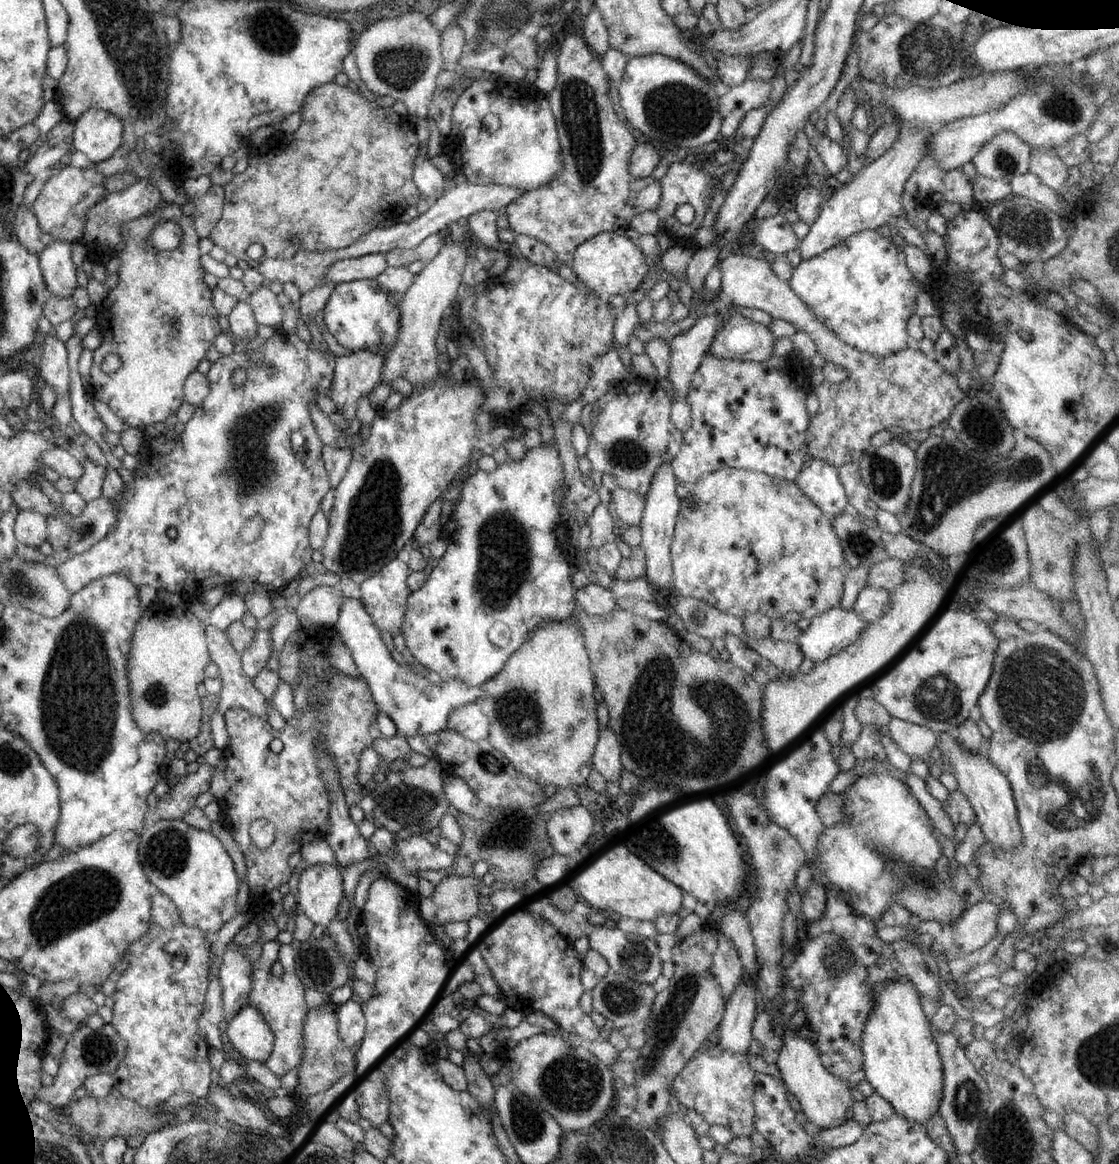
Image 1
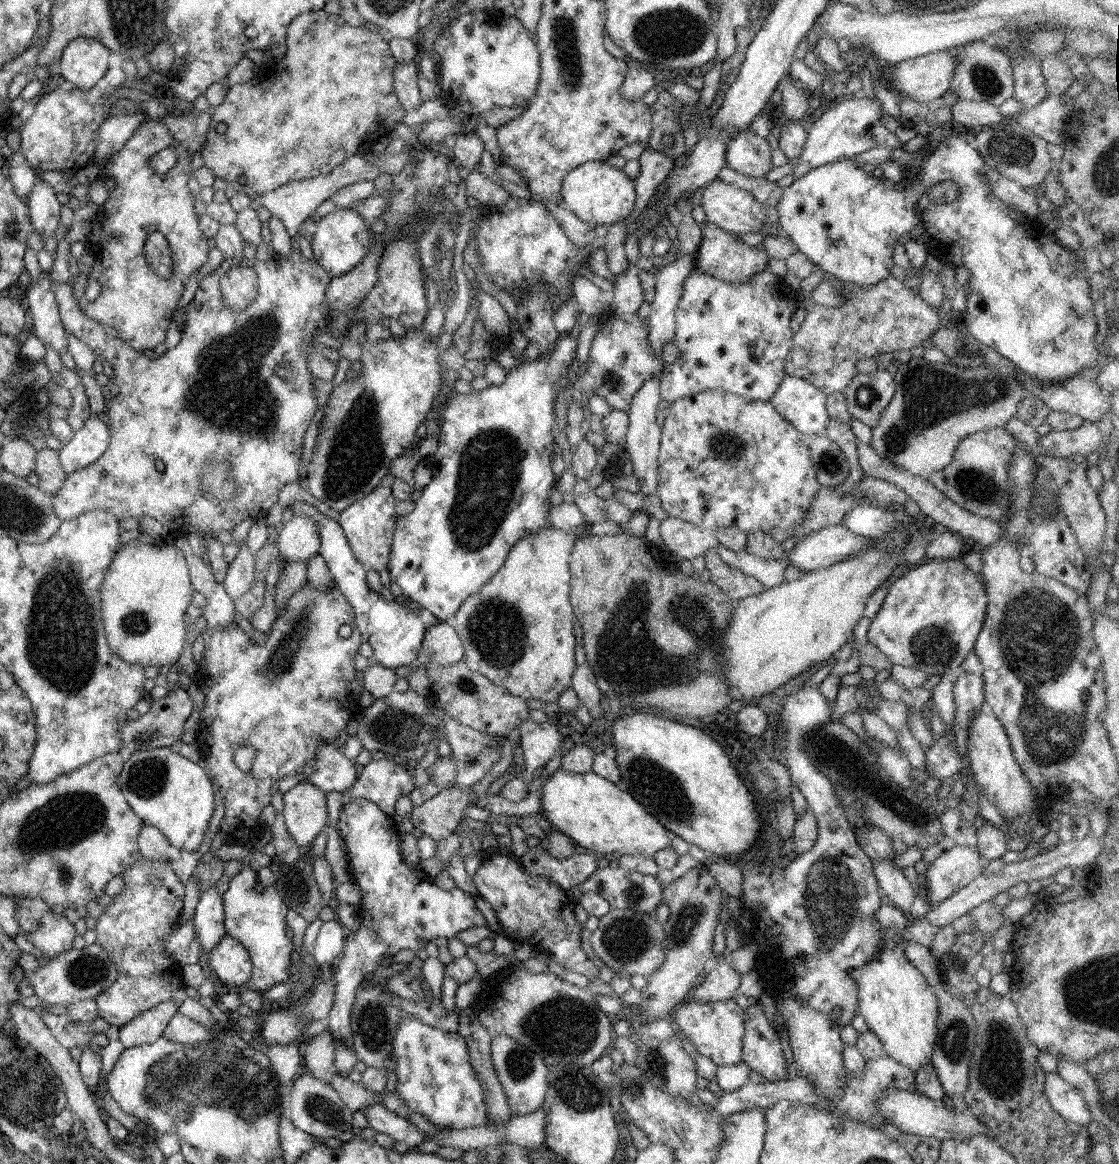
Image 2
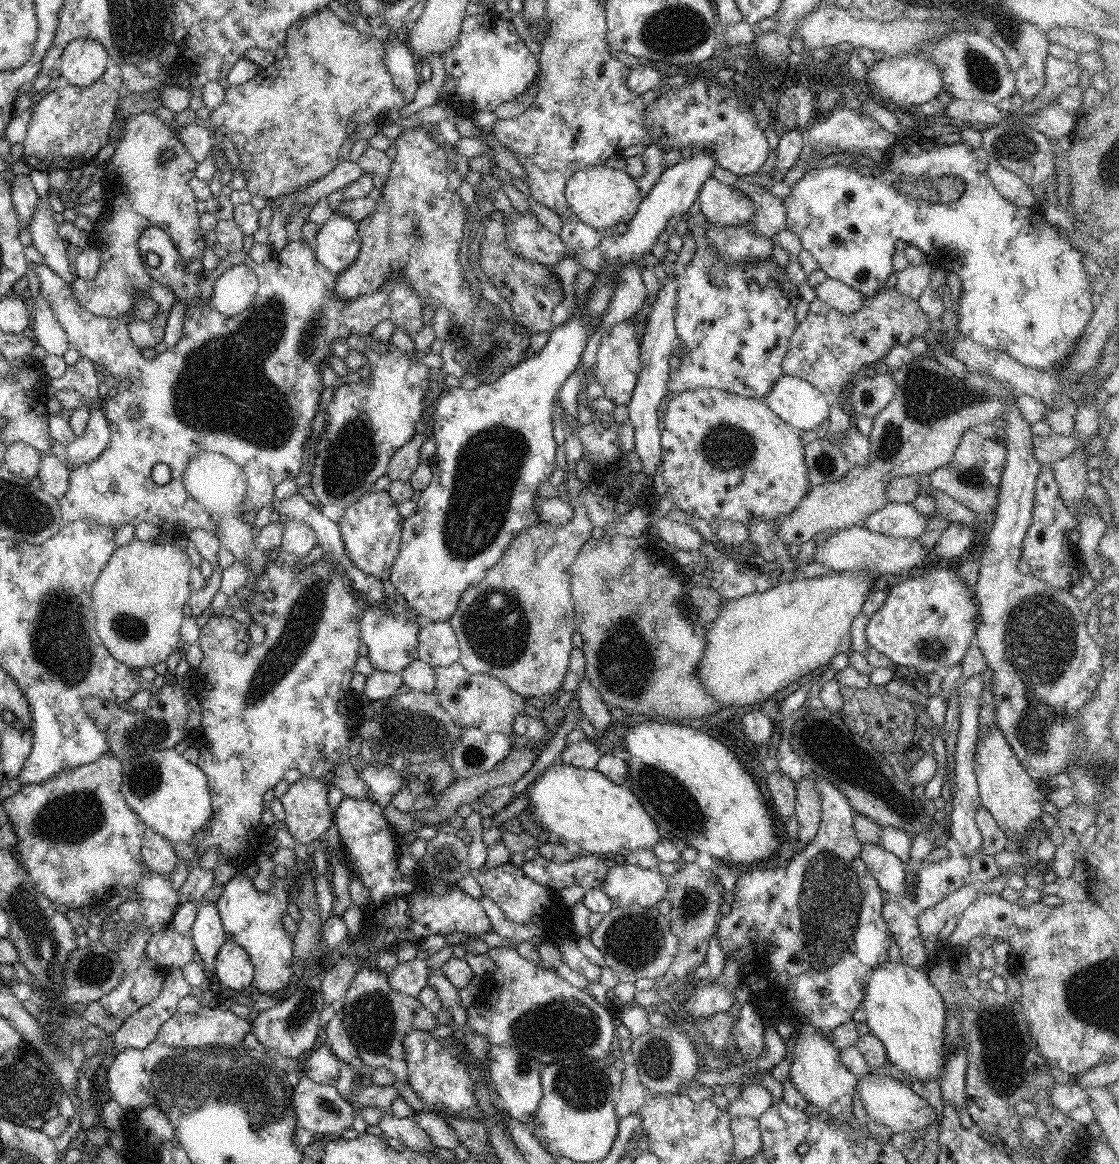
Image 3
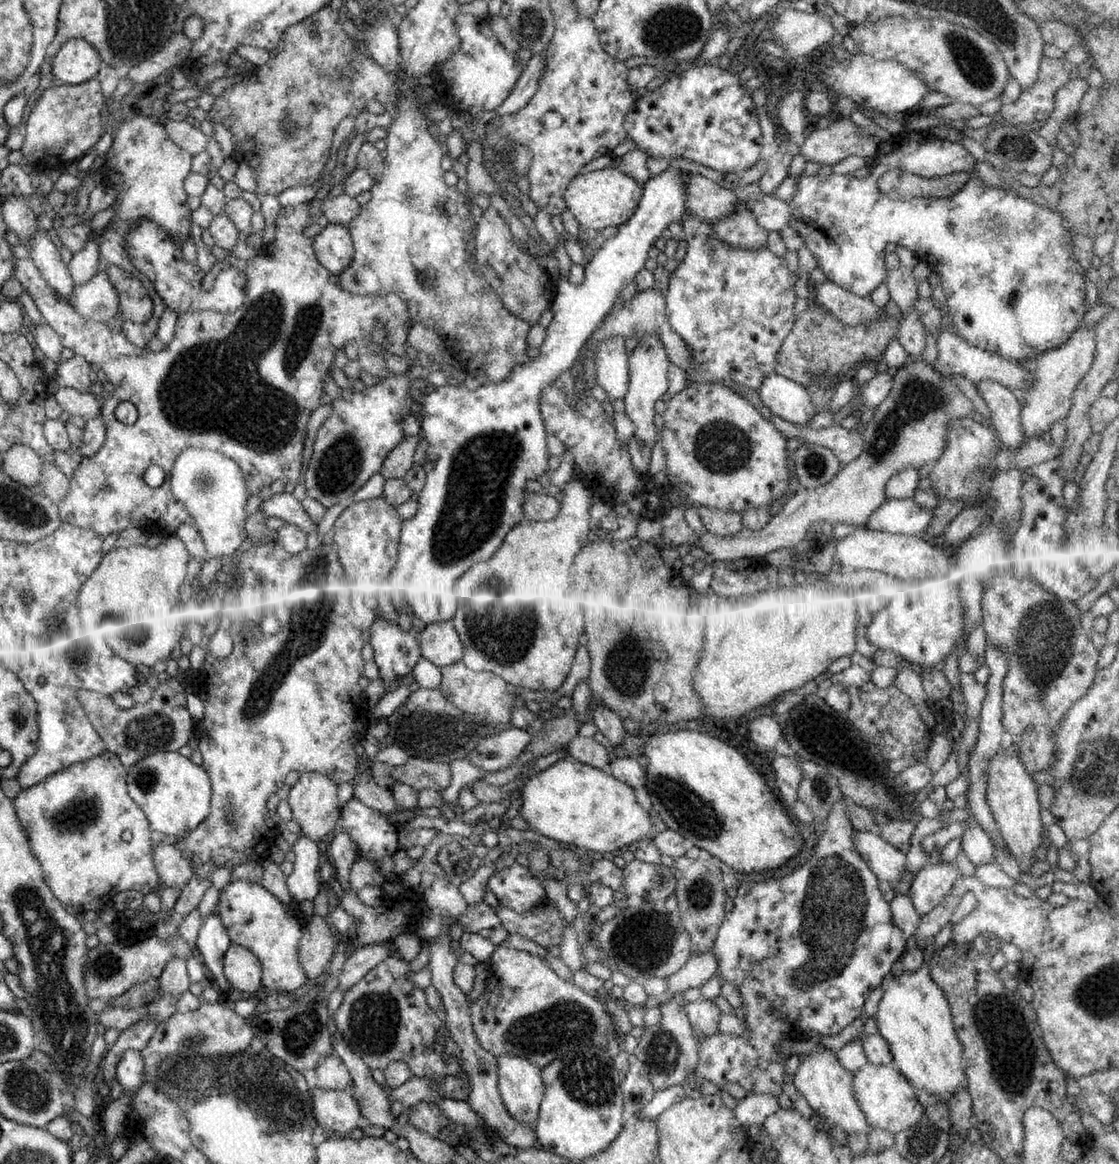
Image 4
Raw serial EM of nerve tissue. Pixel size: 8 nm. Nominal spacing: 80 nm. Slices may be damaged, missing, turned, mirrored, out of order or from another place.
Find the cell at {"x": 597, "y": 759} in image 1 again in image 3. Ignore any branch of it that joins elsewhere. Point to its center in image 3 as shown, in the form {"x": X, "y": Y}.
{"x": 597, "y": 712}

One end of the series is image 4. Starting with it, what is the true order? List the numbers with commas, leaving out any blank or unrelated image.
4, 3, 2, 1

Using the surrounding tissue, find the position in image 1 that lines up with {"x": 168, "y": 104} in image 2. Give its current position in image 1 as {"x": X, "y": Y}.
{"x": 180, "y": 176}

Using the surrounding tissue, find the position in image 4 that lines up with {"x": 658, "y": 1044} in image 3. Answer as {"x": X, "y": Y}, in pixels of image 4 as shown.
{"x": 663, "y": 1044}

